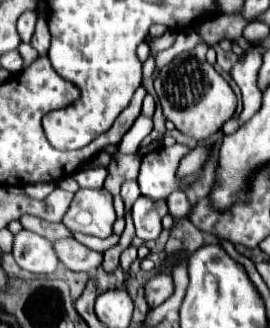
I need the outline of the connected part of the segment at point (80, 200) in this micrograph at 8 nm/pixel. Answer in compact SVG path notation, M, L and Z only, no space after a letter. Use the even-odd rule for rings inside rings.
M78 189L62 219L68 229L96 237L110 237L114 221L112 195L104 189Z

